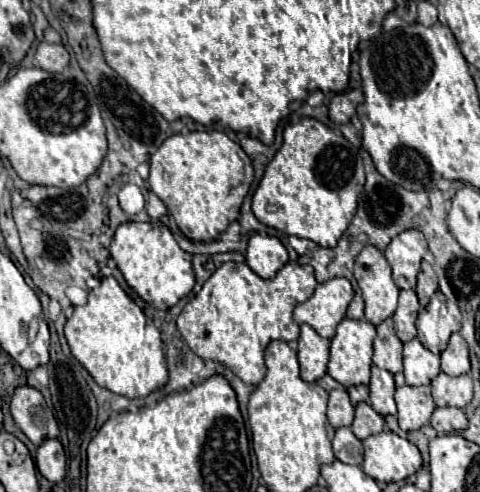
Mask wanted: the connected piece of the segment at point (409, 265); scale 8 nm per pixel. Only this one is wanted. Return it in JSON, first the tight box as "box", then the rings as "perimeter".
{"box":[384,230,428,288],"perimeter":[[[404,230],[384,250],[398,288],[416,288],[422,256],[428,252],[428,242],[420,230]]]}

